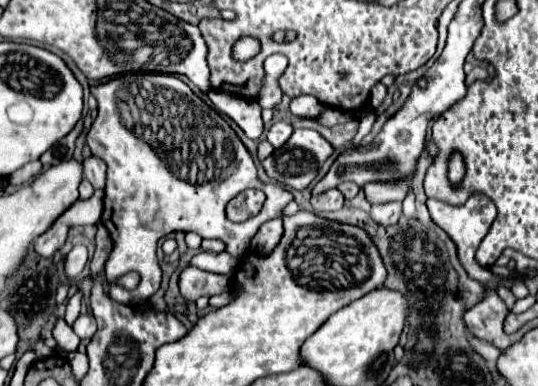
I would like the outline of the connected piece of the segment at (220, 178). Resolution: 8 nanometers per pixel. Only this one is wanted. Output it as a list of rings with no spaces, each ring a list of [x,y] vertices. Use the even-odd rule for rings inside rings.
[[[129,73],[129,79],[127,75],[123,75],[107,83],[93,85],[91,95],[99,101],[99,115],[87,133],[87,145],[93,155],[101,157],[107,163],[105,209],[101,221],[107,227],[109,237],[113,239],[113,251],[105,263],[107,281],[111,285],[109,295],[113,301],[125,305],[141,305],[160,288],[162,270],[156,254],[159,237],[175,231],[197,231],[201,237],[225,241],[225,251],[237,261],[243,261],[249,255],[249,243],[259,227],[275,217],[281,217],[285,205],[293,201],[293,193],[289,189],[273,183],[267,185],[257,179],[253,159],[245,145],[239,141],[237,133],[181,79],[159,73]],[[249,187],[261,189],[266,195],[265,203],[255,219],[244,223],[231,223],[225,217],[225,205]],[[131,271],[137,271],[141,275],[141,281],[135,289],[129,291],[117,285],[117,279]]]

